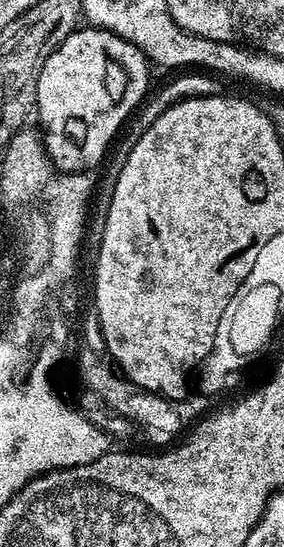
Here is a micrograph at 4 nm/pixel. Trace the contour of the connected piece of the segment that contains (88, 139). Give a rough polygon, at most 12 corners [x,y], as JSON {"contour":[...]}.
{"contour":[[77,28],[34,113],[61,174],[97,168],[149,92],[150,62]]}

